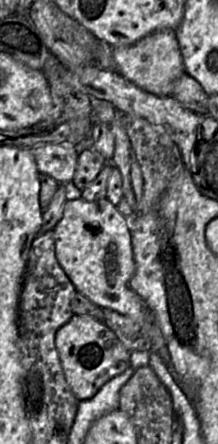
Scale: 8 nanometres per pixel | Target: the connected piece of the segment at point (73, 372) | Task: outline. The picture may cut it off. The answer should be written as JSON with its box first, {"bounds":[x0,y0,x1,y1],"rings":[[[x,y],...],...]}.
{"bounds":[55,315,131,402],"rings":[[[73,315],[56,333],[55,345],[68,385],[81,402],[93,398],[113,377],[131,367],[131,352],[103,322],[84,315]]]}

